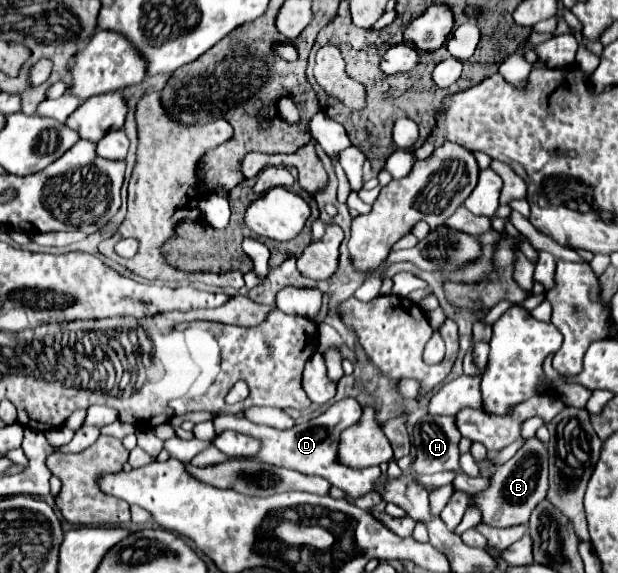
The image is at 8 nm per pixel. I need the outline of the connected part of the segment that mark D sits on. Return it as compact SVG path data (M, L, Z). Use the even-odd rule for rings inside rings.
M342 399L342 401L334 403L328 411L318 415L316 419L296 423L292 429L286 429L286 431L266 427L266 425L254 425L246 417L236 417L236 415L216 417L214 429L216 429L216 435L220 435L224 431L238 431L242 435L258 439L260 441L260 451L256 453L258 461L278 465L278 467L286 467L286 469L296 469L298 473L304 473L304 475L322 477L330 485L342 489L346 493L346 497L354 501L354 499L370 493L376 487L376 481L380 479L380 467L344 469L344 465L340 465L336 461L336 441L340 437L340 431L354 425L360 419L360 415L362 415L362 409L360 409L356 399Z

